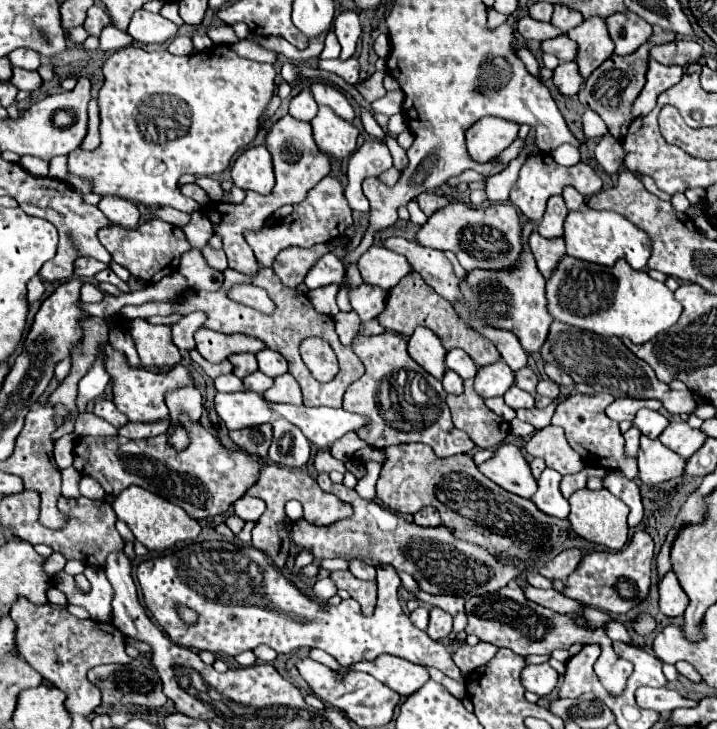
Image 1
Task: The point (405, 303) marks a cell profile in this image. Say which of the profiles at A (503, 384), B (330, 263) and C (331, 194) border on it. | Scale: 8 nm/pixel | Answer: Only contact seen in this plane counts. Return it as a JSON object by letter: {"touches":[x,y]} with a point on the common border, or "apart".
{"A":{"touches":[489,364]},"B":"apart","C":"apart"}

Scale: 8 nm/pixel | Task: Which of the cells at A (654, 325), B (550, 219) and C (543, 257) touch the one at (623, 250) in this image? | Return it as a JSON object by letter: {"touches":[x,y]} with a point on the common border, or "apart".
{"A":{"touches":[605,264]},"B":{"touches":[563,223]},"C":{"touches":[564,244]}}

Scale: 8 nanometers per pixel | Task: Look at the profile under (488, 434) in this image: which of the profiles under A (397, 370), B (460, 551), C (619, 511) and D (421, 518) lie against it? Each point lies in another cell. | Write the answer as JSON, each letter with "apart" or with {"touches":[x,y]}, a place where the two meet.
{"A":{"touches":[454,423]},"B":"apart","C":"apart","D":"apart"}

